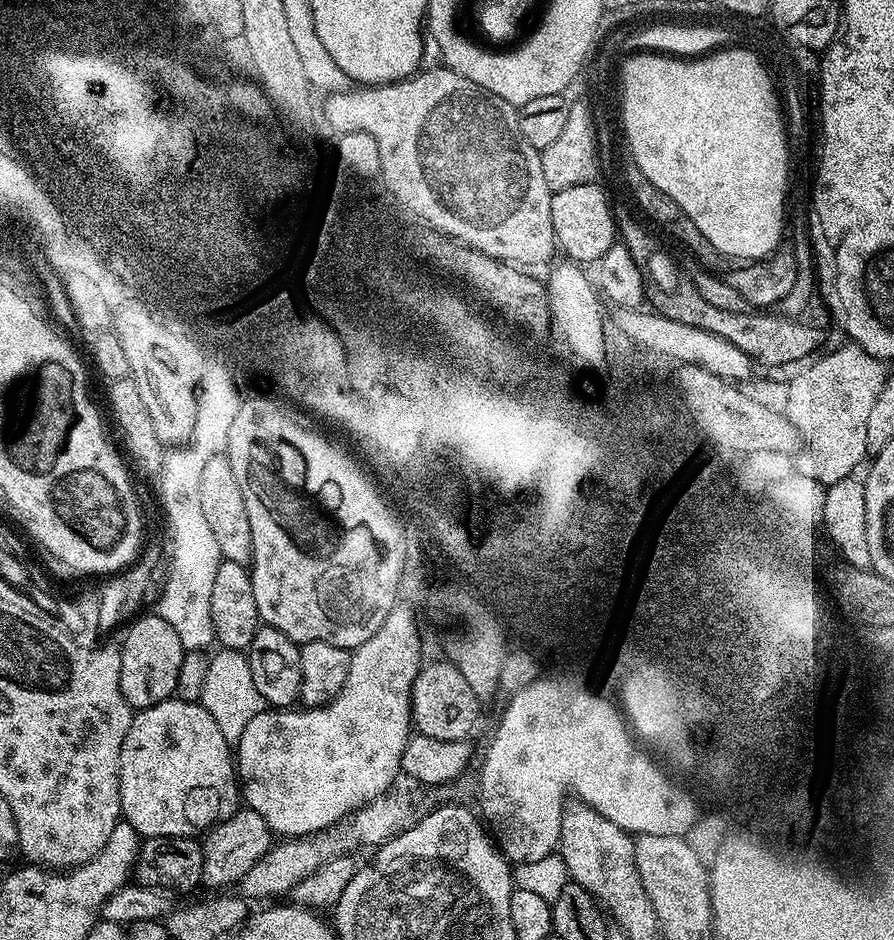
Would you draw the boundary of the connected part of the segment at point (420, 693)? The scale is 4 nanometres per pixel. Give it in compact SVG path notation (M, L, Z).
M441 658L433 664L425 663L412 683L411 723L421 736L442 738L443 740L464 740L467 732L476 722L476 715L482 707L481 701L470 688L459 671Z

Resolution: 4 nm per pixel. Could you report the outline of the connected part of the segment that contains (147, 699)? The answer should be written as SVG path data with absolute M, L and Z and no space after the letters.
M158 614L152 616L137 615L124 632L124 641L118 644L120 649L120 689L128 705L133 710L149 708L163 700L173 699L178 669L182 667L182 658L186 649L182 641L170 626Z

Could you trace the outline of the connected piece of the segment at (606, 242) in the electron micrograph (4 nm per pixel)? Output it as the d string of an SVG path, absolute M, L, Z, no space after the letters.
M599 183L579 184L552 193L550 218L559 251L569 260L588 266L599 262L614 242L614 221L610 197Z

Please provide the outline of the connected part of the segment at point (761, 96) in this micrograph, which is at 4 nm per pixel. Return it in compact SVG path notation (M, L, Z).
M724 52L724 56L712 56L712 60L699 62L669 62L669 60L652 60L652 56L640 56L640 60L632 60L628 68L624 68L624 93L628 101L624 103L628 124L622 129L622 136L628 139L627 150L638 166L638 170L658 190L666 194L680 207L681 213L692 219L691 227L699 232L707 243L711 244L721 257L737 256L740 262L755 262L769 257L781 247L780 239L786 236L786 201L784 191L790 185L788 172L788 133L785 117L782 115L782 100L778 95L774 76L766 64L756 64L748 52Z

